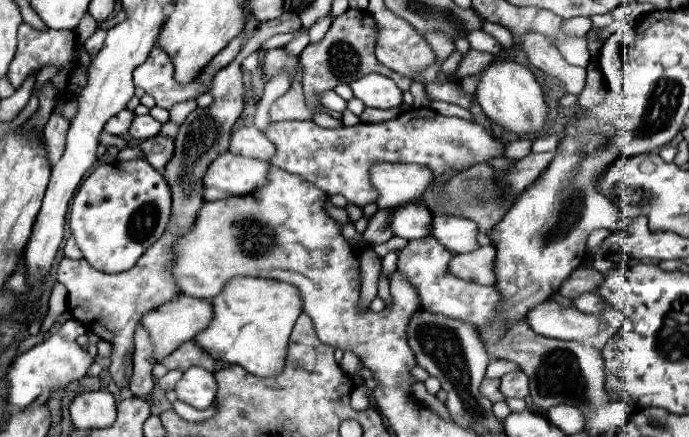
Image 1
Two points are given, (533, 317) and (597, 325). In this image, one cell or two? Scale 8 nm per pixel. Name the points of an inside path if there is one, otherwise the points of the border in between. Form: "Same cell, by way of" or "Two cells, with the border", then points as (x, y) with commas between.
Same cell, by way of (584, 330)

